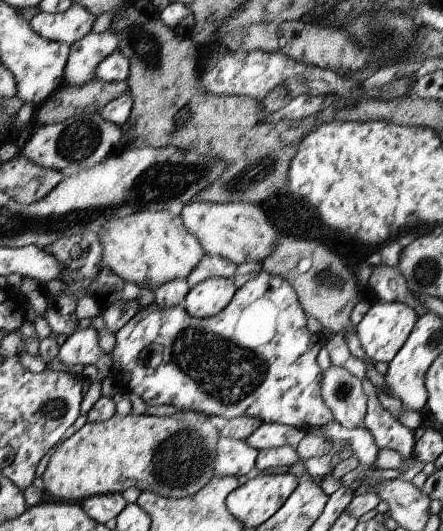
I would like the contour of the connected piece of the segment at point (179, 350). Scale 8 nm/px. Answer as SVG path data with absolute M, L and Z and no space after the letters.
M264 271L257 274L255 278L237 289L229 305L224 310L221 310L220 314L213 317L191 317L183 304L170 308L158 308L155 303L152 303L151 305L140 307L137 314L115 335L117 343L114 350L109 354L112 359L112 368L109 376L116 381L119 389L127 392L127 394L136 394L140 399L143 399L143 402L148 407L171 405L183 411L194 411L205 414L207 417L218 416L228 420L241 416L256 417L262 423L278 423L303 430L321 426L334 420L331 410L325 405L320 394L322 371L317 365L316 359L319 350L321 350L321 342L315 342L319 338L315 338L315 334L308 330L308 316L302 310L295 290L278 275L270 275Z

